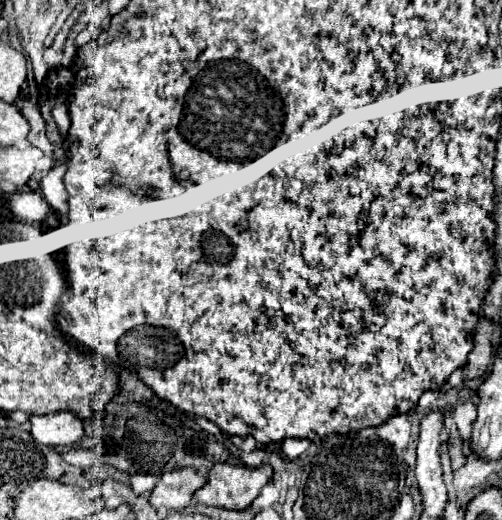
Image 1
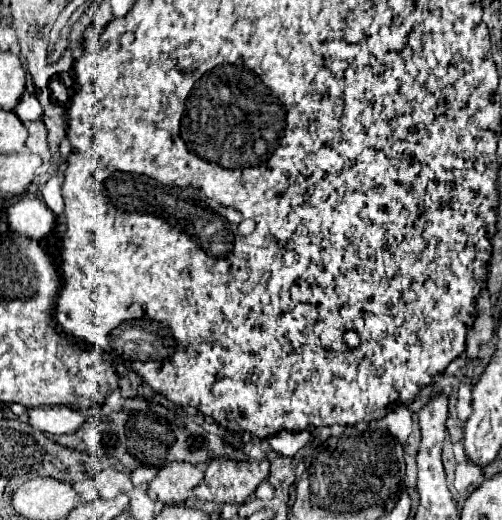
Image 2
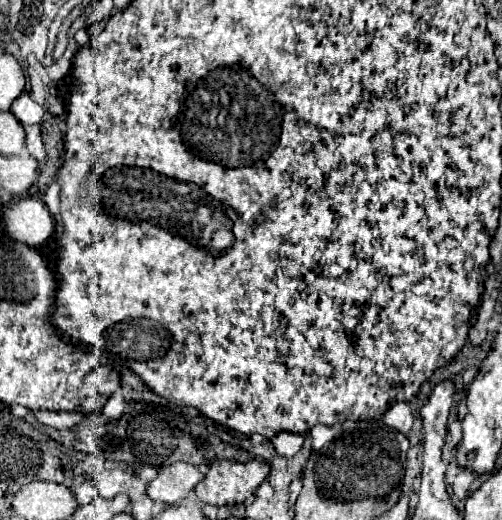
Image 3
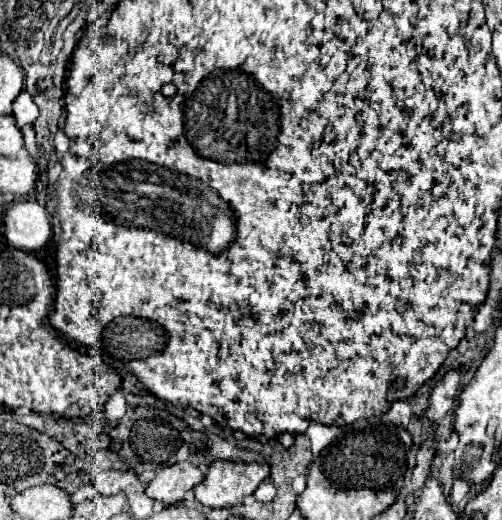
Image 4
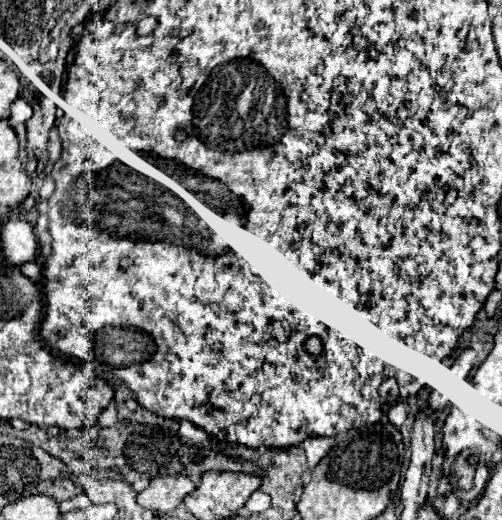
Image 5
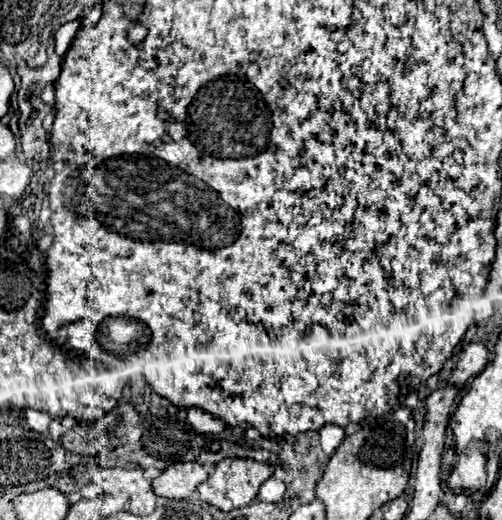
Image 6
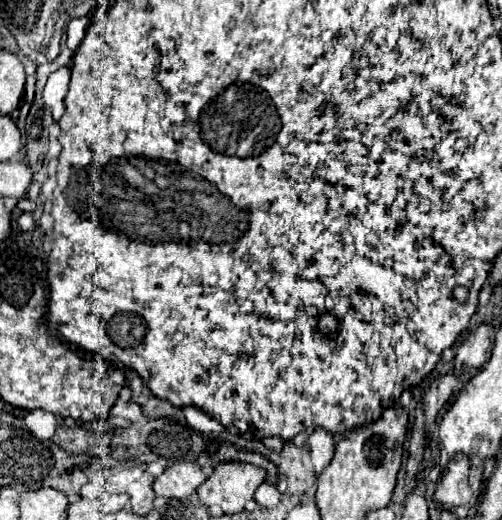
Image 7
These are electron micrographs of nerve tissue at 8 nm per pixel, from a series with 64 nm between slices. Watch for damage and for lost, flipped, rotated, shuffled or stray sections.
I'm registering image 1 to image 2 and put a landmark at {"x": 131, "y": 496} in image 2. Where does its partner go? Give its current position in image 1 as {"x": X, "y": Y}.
{"x": 133, "y": 504}

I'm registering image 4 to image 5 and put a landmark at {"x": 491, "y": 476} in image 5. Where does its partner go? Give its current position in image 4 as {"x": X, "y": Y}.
{"x": 498, "y": 467}

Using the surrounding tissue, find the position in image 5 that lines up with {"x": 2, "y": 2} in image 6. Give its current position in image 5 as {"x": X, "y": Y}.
{"x": 9, "y": 0}

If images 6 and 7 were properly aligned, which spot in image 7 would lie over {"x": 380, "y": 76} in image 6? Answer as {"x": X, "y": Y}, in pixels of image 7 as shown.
{"x": 391, "y": 79}

